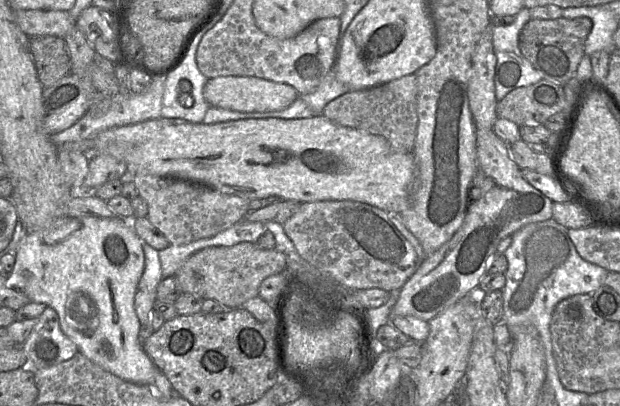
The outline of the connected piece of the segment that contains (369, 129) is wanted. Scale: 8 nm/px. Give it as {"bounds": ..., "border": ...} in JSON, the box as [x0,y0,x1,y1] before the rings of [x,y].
{"bounds":[323,75,418,153],"border":[[[416,75],[344,93],[324,107],[323,115],[341,126],[381,136],[399,151],[413,153],[418,124]]]}

